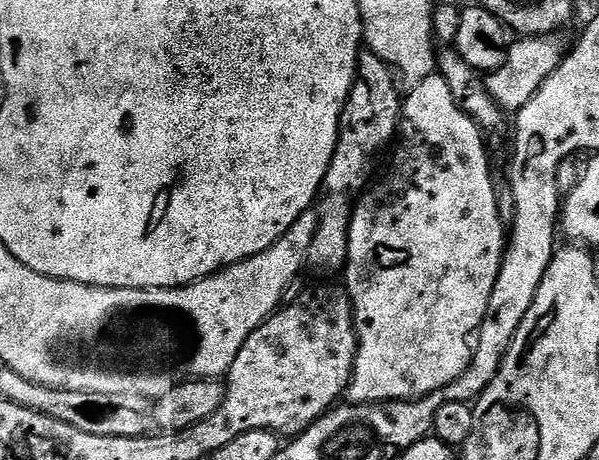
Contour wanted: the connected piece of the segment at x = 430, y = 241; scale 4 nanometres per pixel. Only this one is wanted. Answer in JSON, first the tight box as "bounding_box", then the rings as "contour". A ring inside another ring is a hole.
{"bounding_box":[343,72,507,404],"contour":[[[438,72],[427,76],[421,82],[412,83],[410,90],[413,91],[409,95],[407,93],[404,95],[401,104],[399,137],[395,142],[397,151],[389,162],[389,171],[386,172],[382,182],[374,181],[356,199],[353,218],[349,222],[349,259],[345,265],[343,286],[348,293],[349,303],[353,306],[353,327],[357,329],[357,355],[347,391],[348,401],[353,404],[388,404],[426,398],[428,394],[442,390],[447,384],[459,380],[459,376],[467,372],[475,349],[471,339],[485,323],[487,304],[491,300],[491,292],[495,288],[495,280],[501,271],[501,259],[505,257],[507,247],[507,228],[500,222],[499,212],[496,211],[489,154],[485,151],[484,144],[477,142],[478,125],[461,109],[453,98],[447,81]]]}

